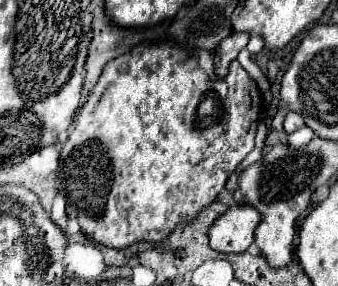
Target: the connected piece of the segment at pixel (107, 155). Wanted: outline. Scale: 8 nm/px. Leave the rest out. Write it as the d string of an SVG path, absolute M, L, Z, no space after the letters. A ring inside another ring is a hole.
M165 41L153 44L139 44L125 52L123 56L111 60L95 84L95 88L89 94L89 100L85 106L79 110L75 118L75 128L69 134L61 158L59 158L59 178L61 178L61 194L65 196L67 202L67 216L75 218L81 226L81 232L95 240L97 244L103 244L107 248L127 248L135 242L159 242L169 236L169 232L183 222L189 222L191 218L197 216L197 212L205 206L209 206L219 192L225 188L227 178L235 172L235 168L241 164L241 160L253 150L253 140L261 116L261 104L255 104L261 100L257 84L249 74L239 66L239 62L231 62L229 74L225 78L219 78L215 74L215 62L213 62L213 52L205 52L203 60L207 60L207 72L199 66L199 56L197 52L187 52L179 48L175 42Z

